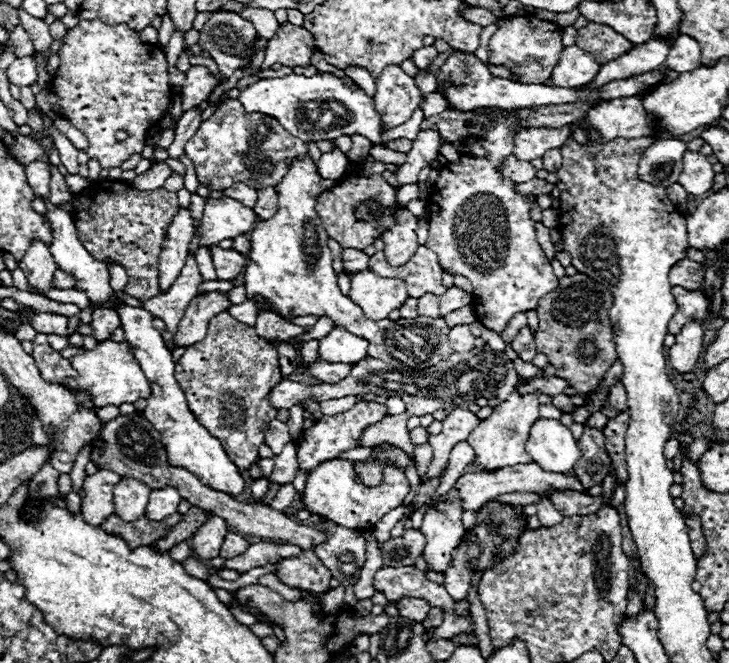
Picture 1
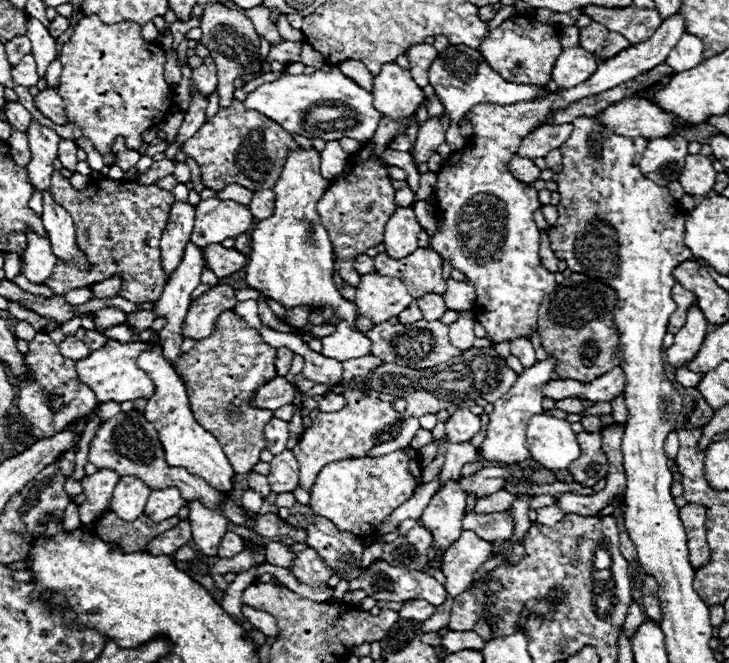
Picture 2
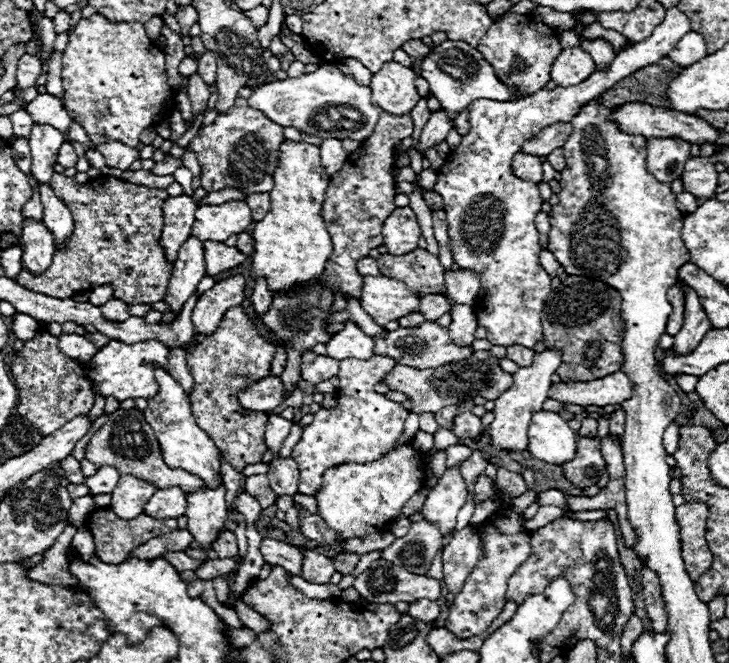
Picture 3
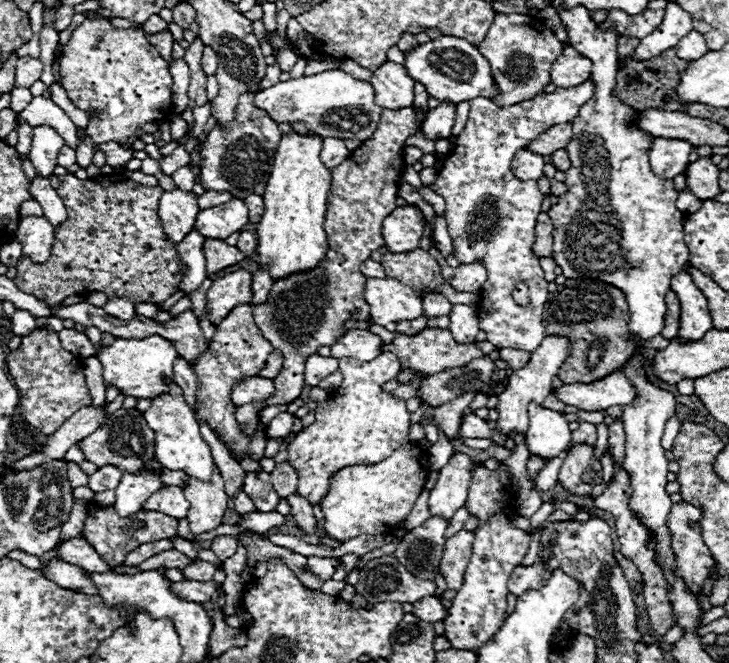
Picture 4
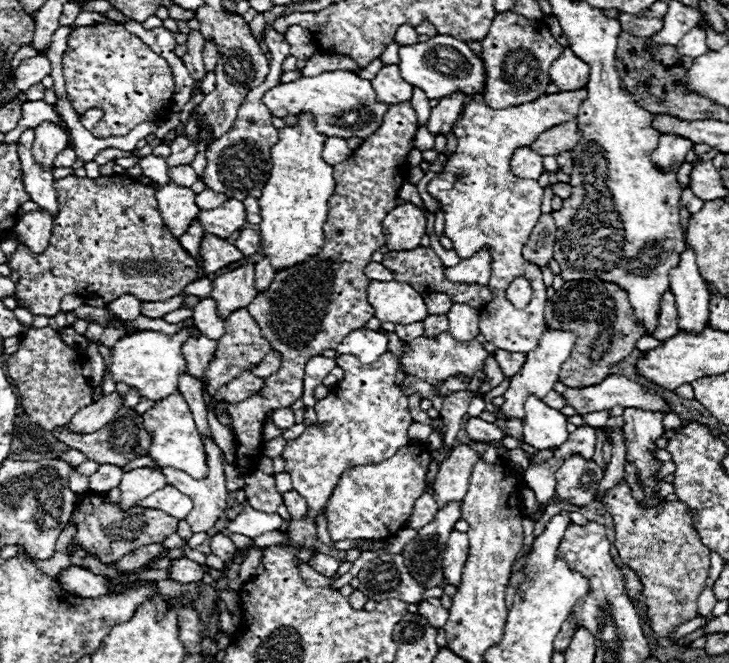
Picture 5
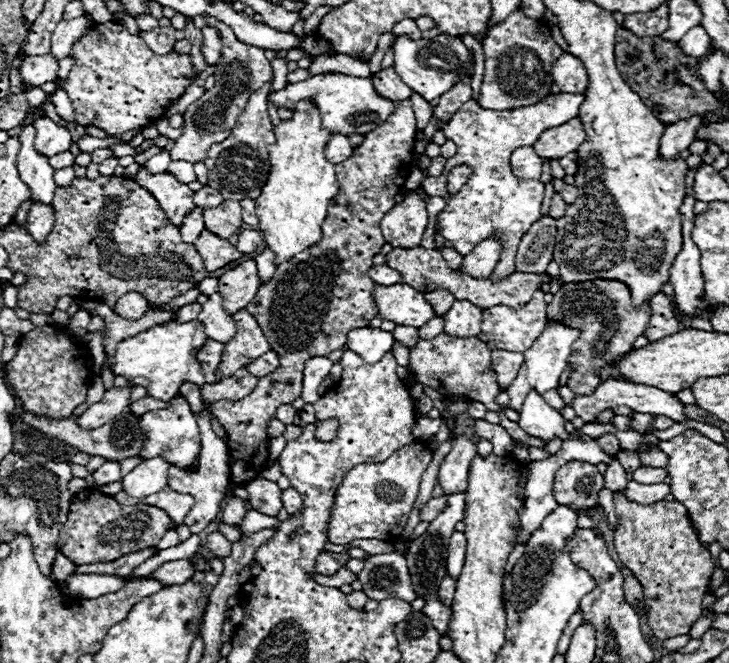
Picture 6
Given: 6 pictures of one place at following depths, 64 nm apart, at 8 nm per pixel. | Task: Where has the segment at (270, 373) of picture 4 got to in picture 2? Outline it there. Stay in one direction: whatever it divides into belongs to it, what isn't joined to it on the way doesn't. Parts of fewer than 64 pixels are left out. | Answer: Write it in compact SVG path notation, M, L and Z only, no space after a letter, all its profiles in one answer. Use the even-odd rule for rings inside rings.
M278 348L278 352L276 352L276 372L278 372L280 376L286 376L286 374L288 374L290 364L292 364L292 356L294 356L292 350L288 350L288 348Z

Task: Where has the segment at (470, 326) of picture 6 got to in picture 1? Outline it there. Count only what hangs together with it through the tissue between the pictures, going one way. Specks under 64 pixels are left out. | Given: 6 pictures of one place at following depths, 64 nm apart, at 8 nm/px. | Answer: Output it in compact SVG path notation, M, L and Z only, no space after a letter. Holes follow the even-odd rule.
M460 324L460 326L450 328L448 342L452 344L454 352L468 352L468 350L472 350L474 348L474 336L470 332L470 326L468 324Z

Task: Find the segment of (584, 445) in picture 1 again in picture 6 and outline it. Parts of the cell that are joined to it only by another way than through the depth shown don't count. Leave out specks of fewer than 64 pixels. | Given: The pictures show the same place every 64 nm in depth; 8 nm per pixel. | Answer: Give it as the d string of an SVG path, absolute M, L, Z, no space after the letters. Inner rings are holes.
M570 460L554 476L554 498L558 504L588 510L598 502L598 492L604 488L602 474L594 464Z

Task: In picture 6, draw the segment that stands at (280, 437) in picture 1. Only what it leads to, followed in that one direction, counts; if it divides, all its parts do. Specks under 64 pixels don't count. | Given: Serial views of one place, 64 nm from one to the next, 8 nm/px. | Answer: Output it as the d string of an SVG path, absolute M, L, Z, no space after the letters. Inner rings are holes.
M284 404L284 406L280 406L280 408L276 410L276 420L284 422L284 424L292 424L296 412L298 412L298 410L296 410L292 404Z

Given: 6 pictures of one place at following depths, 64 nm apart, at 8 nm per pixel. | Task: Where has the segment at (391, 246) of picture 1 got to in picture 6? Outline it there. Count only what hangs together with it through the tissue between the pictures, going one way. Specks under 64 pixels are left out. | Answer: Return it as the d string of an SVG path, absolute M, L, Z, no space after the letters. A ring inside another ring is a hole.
M412 190L404 196L400 204L392 208L380 222L384 240L394 248L416 248L420 246L422 234L428 226L426 202L420 196L420 190Z

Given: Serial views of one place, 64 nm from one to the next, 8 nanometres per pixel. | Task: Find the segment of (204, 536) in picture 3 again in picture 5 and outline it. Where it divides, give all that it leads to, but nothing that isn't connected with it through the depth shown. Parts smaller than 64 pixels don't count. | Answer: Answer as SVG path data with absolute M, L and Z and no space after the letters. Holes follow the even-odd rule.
M202 436L202 438L204 438L206 466L208 466L208 476L204 480L196 480L196 478L192 478L192 476L188 476L188 474L184 474L184 472L176 470L176 468L170 468L170 466L161 467L149 456L139 456L122 467L123 472L140 467L156 467L164 472L168 484L172 484L174 488L178 488L180 492L184 492L186 496L190 496L192 502L194 502L194 508L188 514L186 522L190 524L190 528L192 528L194 534L196 532L206 532L208 528L212 528L214 522L224 516L224 510L226 510L226 504L228 504L228 490L226 490L226 476L224 476L224 464L222 464L222 450L220 450L220 446L212 438L208 438L208 436Z

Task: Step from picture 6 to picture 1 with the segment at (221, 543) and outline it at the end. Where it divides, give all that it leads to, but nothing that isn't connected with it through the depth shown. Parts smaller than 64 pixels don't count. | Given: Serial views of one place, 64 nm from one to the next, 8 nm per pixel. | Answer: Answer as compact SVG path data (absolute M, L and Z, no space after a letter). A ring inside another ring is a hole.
M228 532L226 538L224 538L224 544L222 544L222 548L220 548L220 558L226 558L226 560L228 560L228 558L232 558L232 556L238 556L238 554L242 554L248 546L250 546L250 544L248 544L242 536Z

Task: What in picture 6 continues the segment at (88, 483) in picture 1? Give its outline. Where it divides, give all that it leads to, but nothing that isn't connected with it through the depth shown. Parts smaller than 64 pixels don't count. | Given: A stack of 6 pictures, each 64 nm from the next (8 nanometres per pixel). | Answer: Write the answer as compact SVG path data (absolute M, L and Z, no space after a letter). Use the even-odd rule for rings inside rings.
M104 462L96 472L94 472L94 480L96 480L96 488L104 486L104 484L110 484L110 482L116 482L120 480L122 474L120 474L120 464L118 462Z

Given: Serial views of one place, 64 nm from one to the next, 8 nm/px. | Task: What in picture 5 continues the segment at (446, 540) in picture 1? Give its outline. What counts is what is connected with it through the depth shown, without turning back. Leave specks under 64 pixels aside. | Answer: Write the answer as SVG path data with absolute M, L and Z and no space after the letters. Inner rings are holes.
M458 444L452 448L448 460L440 464L436 484L434 484L434 500L440 506L446 506L450 500L462 500L468 492L470 472L478 460L478 454L470 444Z

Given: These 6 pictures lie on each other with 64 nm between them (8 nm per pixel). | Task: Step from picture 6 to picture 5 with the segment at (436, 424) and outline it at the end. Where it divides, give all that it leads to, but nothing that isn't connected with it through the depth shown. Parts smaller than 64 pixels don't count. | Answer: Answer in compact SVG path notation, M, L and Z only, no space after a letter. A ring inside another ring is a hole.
M414 422L414 424L410 426L410 430L408 430L408 436L410 436L412 440L416 440L416 442L426 442L428 434L432 434L432 432L434 432L434 426L432 426L432 424Z

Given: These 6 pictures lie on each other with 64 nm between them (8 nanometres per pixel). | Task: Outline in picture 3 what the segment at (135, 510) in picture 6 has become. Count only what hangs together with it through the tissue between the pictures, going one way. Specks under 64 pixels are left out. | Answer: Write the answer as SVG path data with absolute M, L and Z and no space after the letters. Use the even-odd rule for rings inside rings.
M96 508L96 510L90 512L90 516L86 520L86 528L92 534L92 540L94 540L94 546L96 546L96 556L102 562L108 562L108 564L120 564L130 556L130 552L136 546L140 546L140 544L144 544L144 542L148 542L152 538L164 536L164 534L176 530L178 526L176 526L176 520L156 520L156 518L148 516L148 514L140 514L140 516L132 518L132 520L120 520L112 510Z

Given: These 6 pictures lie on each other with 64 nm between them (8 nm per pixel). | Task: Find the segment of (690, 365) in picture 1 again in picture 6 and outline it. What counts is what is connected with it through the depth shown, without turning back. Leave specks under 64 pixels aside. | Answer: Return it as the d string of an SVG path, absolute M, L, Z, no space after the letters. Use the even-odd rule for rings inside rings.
M694 166L686 174L686 200L680 206L680 218L682 218L682 250L678 252L678 256L674 258L674 264L670 268L670 282L674 286L674 298L678 302L678 310L682 310L684 314L690 314L690 316L700 316L702 314L702 302L698 302L698 296L702 294L702 286L704 286L702 272L700 272L700 256L702 254L700 254L700 248L692 240L692 230L694 230L694 224L696 224L696 214L694 214L696 198L694 198L692 184L694 184L694 174L696 174L698 168L700 166Z

